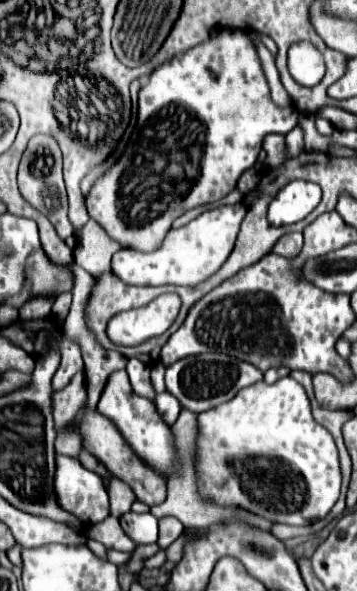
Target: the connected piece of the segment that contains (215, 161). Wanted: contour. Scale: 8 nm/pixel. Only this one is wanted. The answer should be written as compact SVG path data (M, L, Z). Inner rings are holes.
M226 27L226 29L220 29L218 35L214 39L208 39L204 43L200 43L198 47L192 47L190 51L184 51L182 55L176 55L170 63L164 63L160 65L152 75L150 75L150 81L140 89L140 95L138 95L138 121L136 121L136 127L134 127L134 133L130 137L130 141L126 143L126 149L124 153L120 155L120 159L102 175L96 179L96 183L92 185L90 193L84 197L84 205L86 205L86 211L88 215L102 225L102 229L122 245L122 249L136 249L136 251L154 251L162 245L166 233L170 231L172 227L172 221L178 219L182 213L198 207L198 205L206 205L206 203L214 203L222 197L226 197L234 187L236 187L236 181L238 177L254 167L260 151L262 151L262 141L266 135L270 133L282 133L286 135L288 131L292 131L294 127L298 125L298 111L294 107L278 107L272 99L270 99L270 87L268 87L268 81L264 77L264 71L262 71L262 63L260 63L260 57L256 53L256 47L254 43L250 41L250 37L246 35L246 31L242 29L232 29L232 27Z

